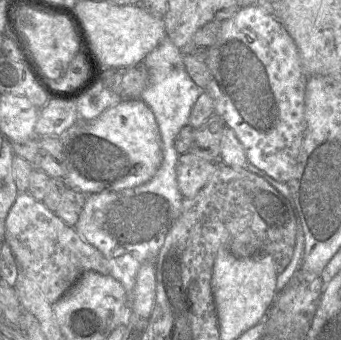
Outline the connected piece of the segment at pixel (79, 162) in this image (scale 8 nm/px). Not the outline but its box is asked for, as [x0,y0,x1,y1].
[59,99,162,195]

